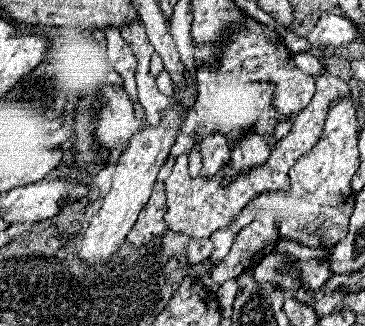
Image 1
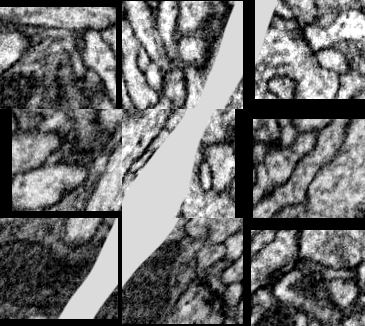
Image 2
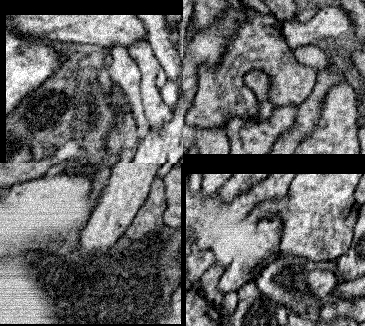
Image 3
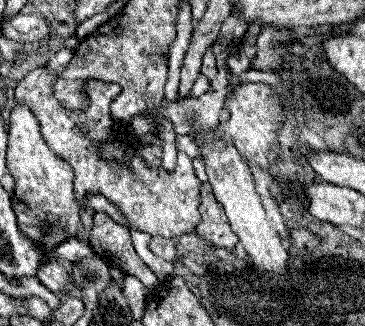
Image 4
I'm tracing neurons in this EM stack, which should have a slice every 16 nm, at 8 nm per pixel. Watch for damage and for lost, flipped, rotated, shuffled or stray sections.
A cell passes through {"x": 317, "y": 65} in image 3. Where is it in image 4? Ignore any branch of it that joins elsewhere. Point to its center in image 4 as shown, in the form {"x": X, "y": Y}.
{"x": 60, "y": 60}

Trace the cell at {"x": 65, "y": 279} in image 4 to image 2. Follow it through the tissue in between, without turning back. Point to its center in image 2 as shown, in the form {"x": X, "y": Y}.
{"x": 345, "y": 294}

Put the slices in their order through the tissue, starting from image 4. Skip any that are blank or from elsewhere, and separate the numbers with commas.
4, 1, 2, 3

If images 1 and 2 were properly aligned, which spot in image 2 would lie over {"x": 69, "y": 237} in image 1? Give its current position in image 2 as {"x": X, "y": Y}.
{"x": 54, "y": 224}

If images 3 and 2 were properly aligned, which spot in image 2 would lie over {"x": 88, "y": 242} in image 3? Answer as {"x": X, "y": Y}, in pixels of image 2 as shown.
{"x": 73, "y": 230}

